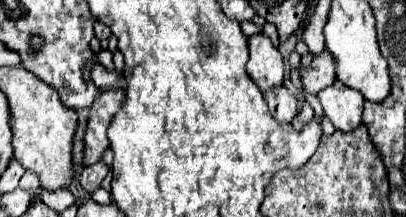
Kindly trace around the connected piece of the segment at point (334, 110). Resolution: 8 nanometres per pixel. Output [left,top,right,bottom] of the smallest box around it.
[318,82,364,130]

